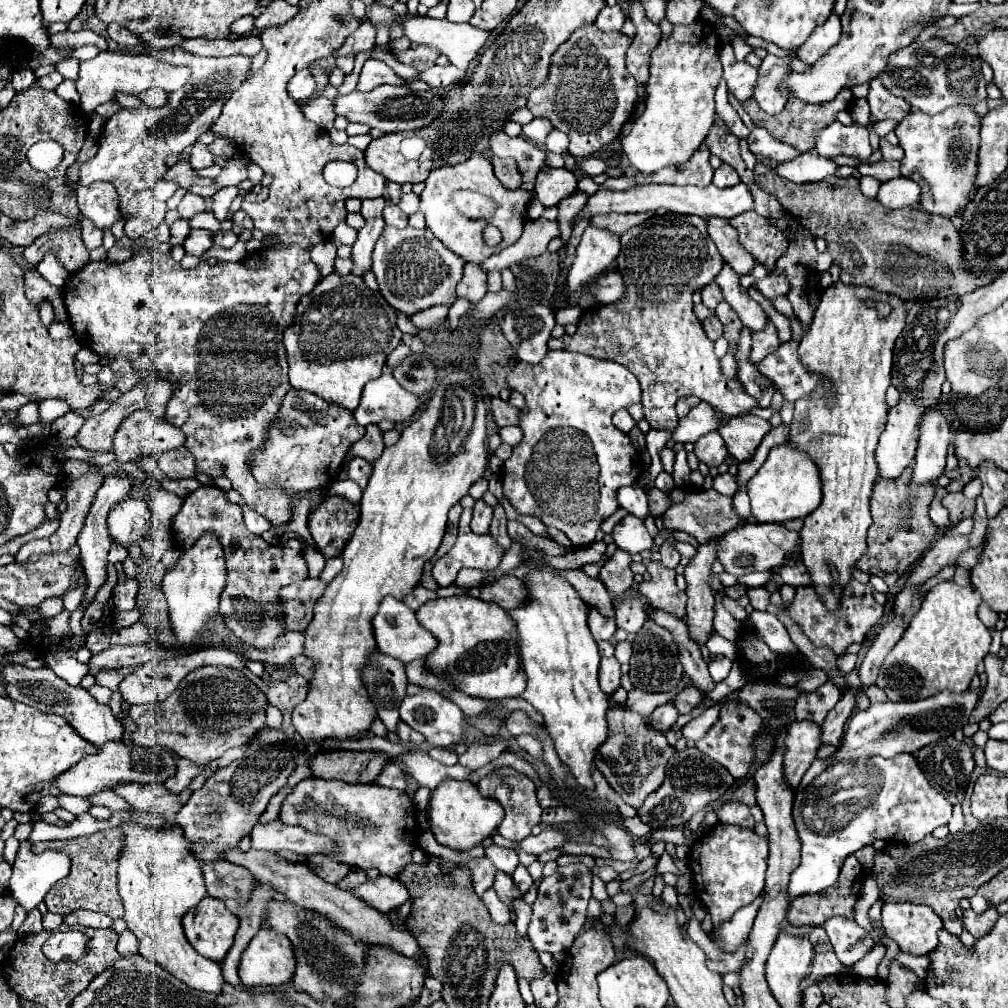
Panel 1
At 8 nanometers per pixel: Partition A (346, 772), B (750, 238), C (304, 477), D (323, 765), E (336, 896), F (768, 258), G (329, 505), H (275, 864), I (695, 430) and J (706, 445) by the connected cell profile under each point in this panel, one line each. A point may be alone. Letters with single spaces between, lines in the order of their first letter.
A D
B F
C
E H
G
I
J

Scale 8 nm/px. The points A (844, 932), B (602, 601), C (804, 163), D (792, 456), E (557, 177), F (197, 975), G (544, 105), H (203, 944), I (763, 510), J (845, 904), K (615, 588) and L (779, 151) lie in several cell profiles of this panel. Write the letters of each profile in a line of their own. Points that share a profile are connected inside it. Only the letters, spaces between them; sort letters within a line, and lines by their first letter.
A
B
C
D I
E
F
G
H
J
K
L

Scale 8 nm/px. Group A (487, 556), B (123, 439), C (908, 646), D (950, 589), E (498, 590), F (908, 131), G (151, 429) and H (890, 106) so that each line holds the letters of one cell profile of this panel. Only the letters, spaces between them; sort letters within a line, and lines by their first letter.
A
B G
C D
E
F
H

